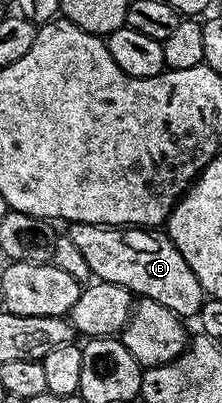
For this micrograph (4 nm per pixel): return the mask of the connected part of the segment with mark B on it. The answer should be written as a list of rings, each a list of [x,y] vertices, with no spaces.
[[[70,224],[68,234],[88,261],[91,277],[124,286],[135,297],[160,302],[160,306],[168,306],[168,310],[183,318],[201,313],[204,293],[200,278],[192,274],[192,266],[184,262],[184,254],[176,250],[169,236],[141,226],[104,224]]]

